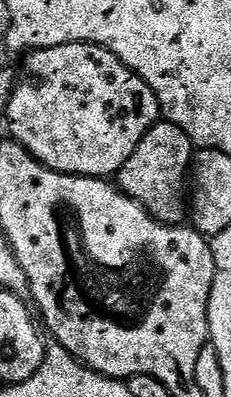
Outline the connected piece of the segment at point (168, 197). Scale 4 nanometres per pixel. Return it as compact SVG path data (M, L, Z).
M161 120L142 136L142 144L134 148L134 156L122 164L118 175L120 190L133 198L151 218L166 226L179 226L186 218L186 183L190 178L193 155L190 136L173 122Z

